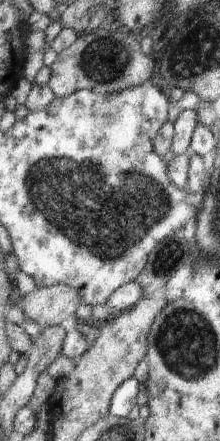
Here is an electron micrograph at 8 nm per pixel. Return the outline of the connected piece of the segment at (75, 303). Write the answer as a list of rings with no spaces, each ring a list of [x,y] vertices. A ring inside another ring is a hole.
[[[71,284],[40,287],[39,290],[24,293],[21,302],[27,316],[39,323],[43,330],[76,318],[79,306],[83,304],[81,292]]]

